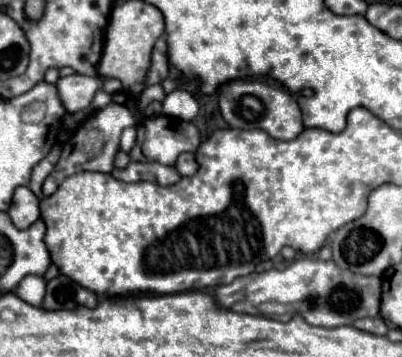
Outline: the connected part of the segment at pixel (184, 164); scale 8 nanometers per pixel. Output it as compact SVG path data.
M181 153L179 159L177 159L175 169L177 169L181 175L195 175L197 169L199 169L199 163L195 161L195 153Z

